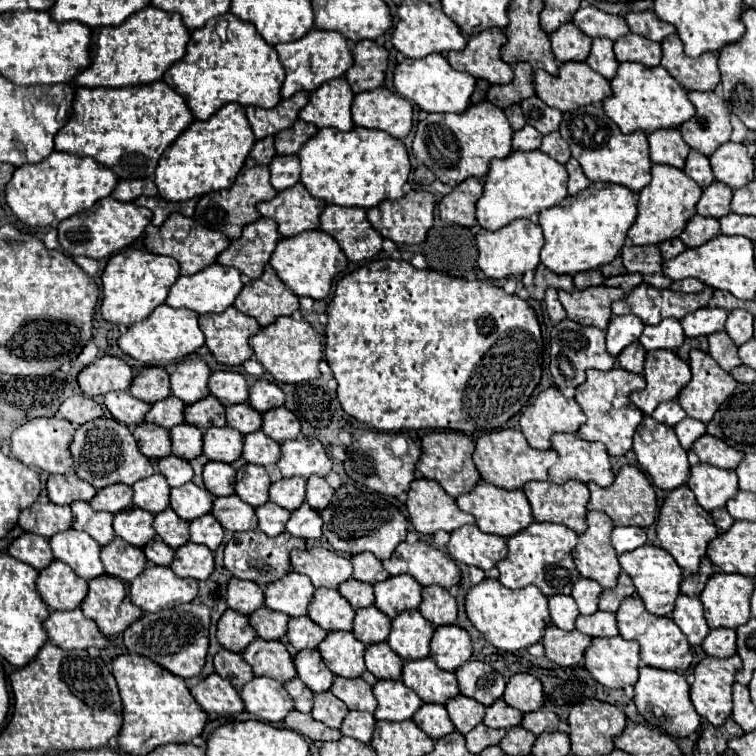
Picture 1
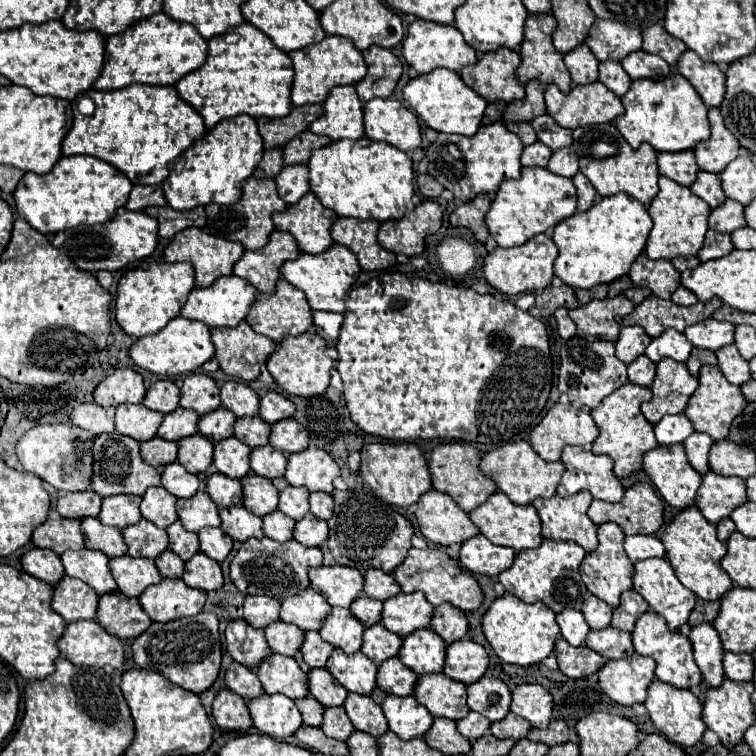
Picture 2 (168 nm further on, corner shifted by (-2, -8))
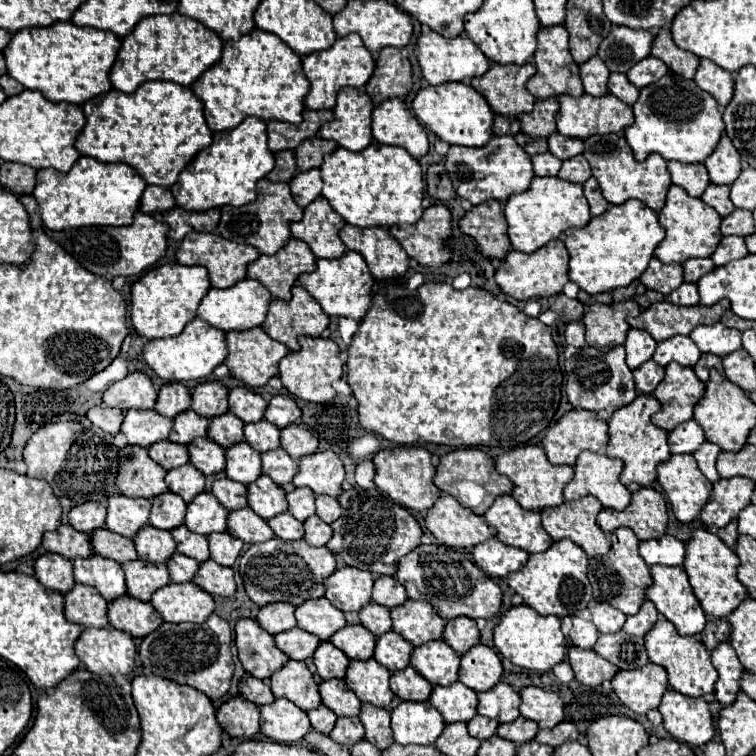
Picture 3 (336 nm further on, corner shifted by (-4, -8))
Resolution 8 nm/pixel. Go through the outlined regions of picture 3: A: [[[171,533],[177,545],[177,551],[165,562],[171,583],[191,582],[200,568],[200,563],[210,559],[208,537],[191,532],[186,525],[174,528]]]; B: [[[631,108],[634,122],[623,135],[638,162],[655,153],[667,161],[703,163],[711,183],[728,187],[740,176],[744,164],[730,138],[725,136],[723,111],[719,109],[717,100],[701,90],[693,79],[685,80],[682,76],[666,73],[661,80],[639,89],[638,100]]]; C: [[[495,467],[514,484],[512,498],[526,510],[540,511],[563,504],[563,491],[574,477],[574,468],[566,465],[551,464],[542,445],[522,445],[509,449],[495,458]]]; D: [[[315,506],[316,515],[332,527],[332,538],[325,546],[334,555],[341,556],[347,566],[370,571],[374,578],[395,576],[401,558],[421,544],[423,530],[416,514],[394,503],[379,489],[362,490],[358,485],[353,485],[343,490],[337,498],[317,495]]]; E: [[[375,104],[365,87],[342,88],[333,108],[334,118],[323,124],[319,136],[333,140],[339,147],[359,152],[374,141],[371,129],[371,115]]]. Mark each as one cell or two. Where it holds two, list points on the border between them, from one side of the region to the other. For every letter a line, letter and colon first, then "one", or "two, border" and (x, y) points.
A: two, border (176, 551), (193, 557), (199, 563)
B: two, border (724, 135), (719, 139), (717, 145), (703, 163)
C: one
D: two, border (337, 498), (337, 502), (342, 510), (341, 514), (330, 524)
E: one

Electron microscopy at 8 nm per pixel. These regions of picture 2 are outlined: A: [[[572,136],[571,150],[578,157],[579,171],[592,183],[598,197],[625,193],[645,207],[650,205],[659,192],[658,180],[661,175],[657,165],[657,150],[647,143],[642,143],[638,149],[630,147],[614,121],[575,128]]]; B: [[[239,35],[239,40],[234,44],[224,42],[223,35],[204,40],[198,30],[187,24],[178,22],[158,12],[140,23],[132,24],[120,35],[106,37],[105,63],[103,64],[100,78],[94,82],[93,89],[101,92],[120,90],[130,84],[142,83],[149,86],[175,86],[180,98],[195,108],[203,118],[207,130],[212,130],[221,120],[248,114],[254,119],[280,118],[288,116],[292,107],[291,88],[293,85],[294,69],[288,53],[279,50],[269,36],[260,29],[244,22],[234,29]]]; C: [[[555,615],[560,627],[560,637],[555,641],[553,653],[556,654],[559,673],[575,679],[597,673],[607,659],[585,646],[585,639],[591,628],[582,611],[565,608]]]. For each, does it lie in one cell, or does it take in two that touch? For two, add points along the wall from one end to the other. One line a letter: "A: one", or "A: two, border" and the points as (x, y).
A: one
B: two, border (207, 40), (206, 58), (203, 63), (184, 74), (175, 85)
C: two, border (560, 637), (563, 637), (572, 645), (584, 645)

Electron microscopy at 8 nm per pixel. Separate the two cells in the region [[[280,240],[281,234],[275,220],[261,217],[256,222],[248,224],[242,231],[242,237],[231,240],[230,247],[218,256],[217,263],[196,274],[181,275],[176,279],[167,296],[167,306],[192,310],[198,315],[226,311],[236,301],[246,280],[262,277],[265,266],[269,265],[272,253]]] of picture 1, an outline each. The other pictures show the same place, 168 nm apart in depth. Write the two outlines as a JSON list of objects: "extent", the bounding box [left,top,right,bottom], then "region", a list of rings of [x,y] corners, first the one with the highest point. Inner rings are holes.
[{"extent":[217,217,280,280],"region":[[[261,217],[244,227],[242,237],[231,240],[230,247],[218,256],[217,263],[239,270],[246,280],[256,280],[262,277],[280,240],[277,222]]]},{"extent":[166,263,246,315],"region":[[[214,263],[196,274],[179,276],[170,288],[166,304],[176,309],[192,310],[198,315],[222,313],[234,304],[245,283],[246,278],[239,270]]]}]

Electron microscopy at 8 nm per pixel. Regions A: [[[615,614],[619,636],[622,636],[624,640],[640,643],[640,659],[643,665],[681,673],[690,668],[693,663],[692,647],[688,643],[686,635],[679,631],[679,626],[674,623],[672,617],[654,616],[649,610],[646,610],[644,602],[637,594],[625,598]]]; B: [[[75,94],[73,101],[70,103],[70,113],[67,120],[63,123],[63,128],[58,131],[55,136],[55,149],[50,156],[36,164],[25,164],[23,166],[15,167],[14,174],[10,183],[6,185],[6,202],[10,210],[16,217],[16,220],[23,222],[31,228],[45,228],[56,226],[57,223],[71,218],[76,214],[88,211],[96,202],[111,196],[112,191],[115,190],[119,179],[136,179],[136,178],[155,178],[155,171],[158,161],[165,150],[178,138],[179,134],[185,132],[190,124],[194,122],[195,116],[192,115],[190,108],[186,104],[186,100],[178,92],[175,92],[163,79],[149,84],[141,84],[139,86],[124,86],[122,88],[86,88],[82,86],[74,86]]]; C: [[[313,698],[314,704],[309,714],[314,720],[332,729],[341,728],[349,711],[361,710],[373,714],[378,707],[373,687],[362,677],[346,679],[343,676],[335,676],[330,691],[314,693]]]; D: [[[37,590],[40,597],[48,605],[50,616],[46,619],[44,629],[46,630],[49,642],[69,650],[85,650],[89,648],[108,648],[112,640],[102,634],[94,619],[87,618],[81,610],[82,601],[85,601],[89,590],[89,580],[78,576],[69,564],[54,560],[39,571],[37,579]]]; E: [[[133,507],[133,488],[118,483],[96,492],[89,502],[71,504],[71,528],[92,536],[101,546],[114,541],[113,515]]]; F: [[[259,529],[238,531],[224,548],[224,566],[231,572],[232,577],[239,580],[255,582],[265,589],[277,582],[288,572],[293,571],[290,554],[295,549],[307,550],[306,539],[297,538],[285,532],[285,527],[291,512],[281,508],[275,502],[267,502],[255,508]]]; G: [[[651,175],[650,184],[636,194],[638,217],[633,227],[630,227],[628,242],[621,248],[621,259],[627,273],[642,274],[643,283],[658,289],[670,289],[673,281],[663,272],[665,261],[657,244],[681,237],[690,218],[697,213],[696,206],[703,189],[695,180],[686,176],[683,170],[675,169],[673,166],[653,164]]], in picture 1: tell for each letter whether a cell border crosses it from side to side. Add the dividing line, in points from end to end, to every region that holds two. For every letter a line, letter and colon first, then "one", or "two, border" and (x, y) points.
A: one
B: two, border (55, 149), (75, 155), (93, 157), (108, 167), (119, 178)
C: two, border (330, 691), (340, 700), (349, 710)
D: two, border (80, 608), (65, 610), (50, 611)
E: two, border (89, 502), (93, 509), (108, 511), (112, 515)
F: two, border (258, 529), (271, 536), (277, 535), (282, 531), (284, 532)
G: two, border (628, 242), (630, 241), (637, 245), (656, 245)

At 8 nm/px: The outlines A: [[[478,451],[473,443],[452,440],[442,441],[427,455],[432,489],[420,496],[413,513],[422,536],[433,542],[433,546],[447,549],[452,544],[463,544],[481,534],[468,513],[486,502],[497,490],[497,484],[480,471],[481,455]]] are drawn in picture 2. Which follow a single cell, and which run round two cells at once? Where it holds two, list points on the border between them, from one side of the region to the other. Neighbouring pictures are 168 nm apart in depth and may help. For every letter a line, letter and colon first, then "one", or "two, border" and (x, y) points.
A: two, border (432, 489), (438, 489), (446, 493), (467, 513)

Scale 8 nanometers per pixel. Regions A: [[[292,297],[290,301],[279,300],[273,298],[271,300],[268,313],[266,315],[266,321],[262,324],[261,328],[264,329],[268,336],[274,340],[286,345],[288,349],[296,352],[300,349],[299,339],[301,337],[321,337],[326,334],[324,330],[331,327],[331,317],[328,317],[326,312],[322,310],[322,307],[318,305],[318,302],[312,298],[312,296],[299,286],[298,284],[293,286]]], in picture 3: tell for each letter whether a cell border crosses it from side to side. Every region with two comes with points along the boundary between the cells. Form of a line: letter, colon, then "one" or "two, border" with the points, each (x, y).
A: one

